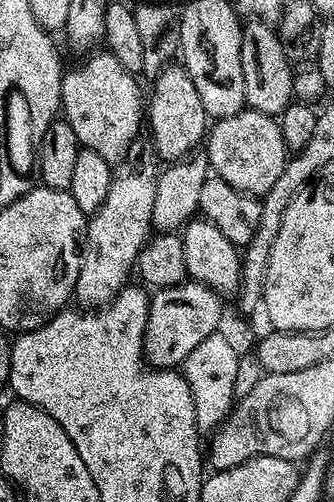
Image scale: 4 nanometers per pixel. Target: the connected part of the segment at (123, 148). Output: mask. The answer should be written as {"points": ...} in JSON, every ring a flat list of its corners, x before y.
{"points":[[105,49,87,54,83,63,67,70,62,77,61,114,72,125,82,147,92,149,111,165,130,151,138,130,144,127,144,91,138,88,135,72,124,69]]}

